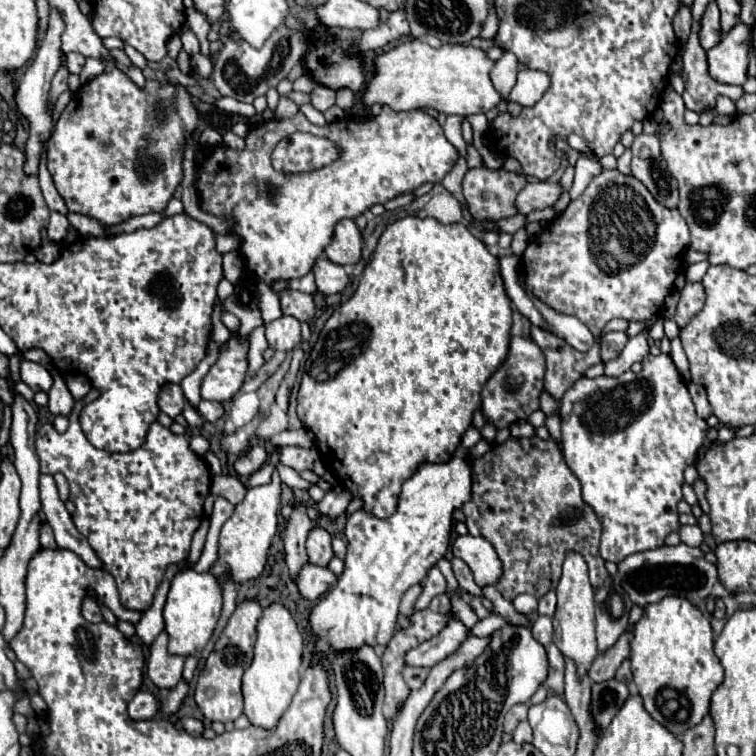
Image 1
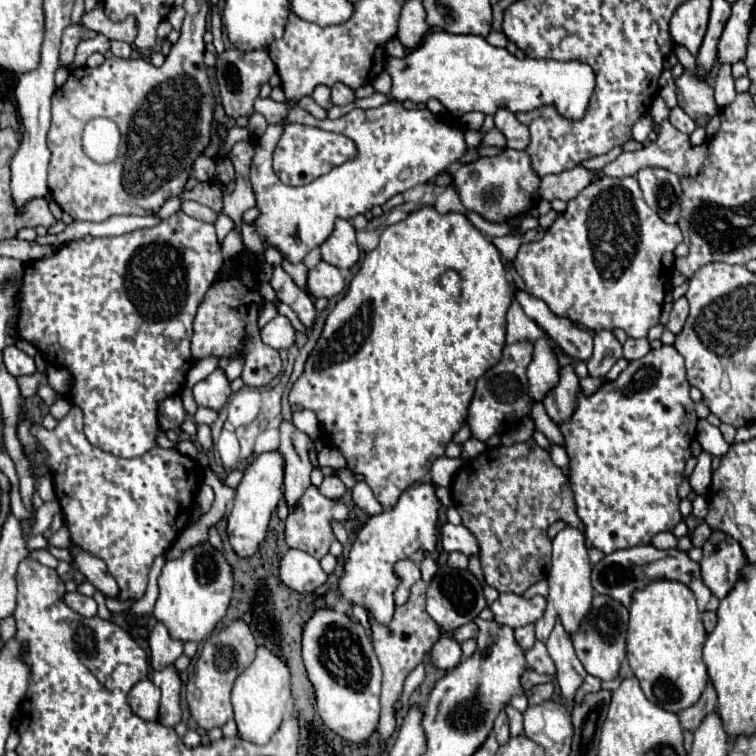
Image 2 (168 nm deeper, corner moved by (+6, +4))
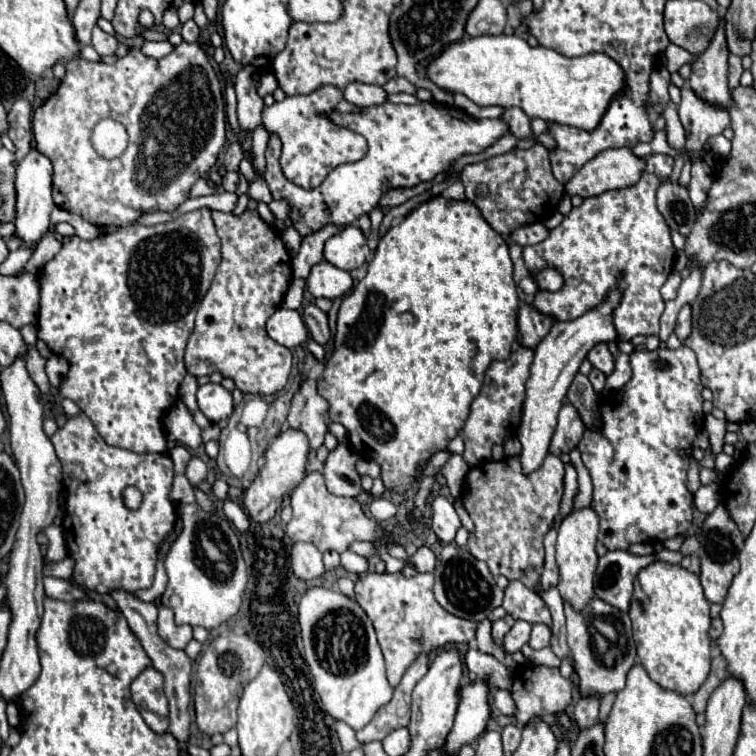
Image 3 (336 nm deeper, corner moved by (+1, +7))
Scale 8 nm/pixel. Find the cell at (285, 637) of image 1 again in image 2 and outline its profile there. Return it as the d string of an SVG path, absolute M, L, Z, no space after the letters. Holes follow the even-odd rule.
M257 646L257 656L251 666L247 666L235 680L231 702L235 710L235 722L239 728L239 736L247 738L255 744L267 744L269 738L275 734L279 724L283 722L283 714L287 712L289 698L291 698L291 684L289 684L289 668L287 664L269 648Z

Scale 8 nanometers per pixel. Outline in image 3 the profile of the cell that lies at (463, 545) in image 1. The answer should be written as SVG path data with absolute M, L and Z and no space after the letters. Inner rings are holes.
M438 495L432 499L432 531L438 535L442 543L452 543L456 529L460 527L460 519L454 511L452 501Z

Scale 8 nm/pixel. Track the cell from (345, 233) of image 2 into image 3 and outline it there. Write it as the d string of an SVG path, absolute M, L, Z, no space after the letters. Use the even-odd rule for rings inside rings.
M346 225L338 235L332 235L324 245L324 259L338 269L352 271L364 265L370 249L366 237L356 225Z

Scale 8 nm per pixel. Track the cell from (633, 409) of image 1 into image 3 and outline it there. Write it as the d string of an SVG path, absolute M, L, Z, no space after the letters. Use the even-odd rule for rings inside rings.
M682 345L676 351L668 347L634 351L630 353L630 365L632 379L600 409L602 429L584 431L578 445L582 463L590 471L594 485L592 509L600 515L598 541L602 541L610 551L628 549L632 543L656 543L676 535L686 535L692 525L692 493L686 487L688 459L680 457L678 449L690 447L704 425L700 397L704 385L700 381L696 353L690 347Z

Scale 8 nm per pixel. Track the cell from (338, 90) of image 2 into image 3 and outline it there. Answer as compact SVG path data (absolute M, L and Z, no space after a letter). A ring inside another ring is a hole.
M350 83L346 87L346 101L358 107L374 107L386 103L388 93L380 85L364 85L364 83Z

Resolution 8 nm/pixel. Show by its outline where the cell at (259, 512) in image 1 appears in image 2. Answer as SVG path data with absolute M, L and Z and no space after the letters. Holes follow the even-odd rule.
M265 452L255 458L255 462L247 468L241 484L237 486L237 494L233 500L233 510L227 516L227 536L239 558L251 558L259 544L265 540L271 512L277 508L279 498L283 496L283 458L279 452Z

